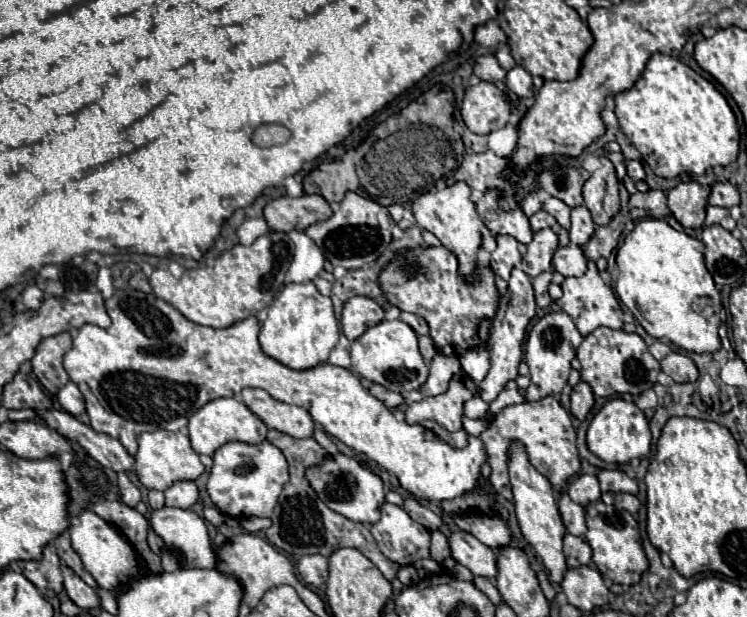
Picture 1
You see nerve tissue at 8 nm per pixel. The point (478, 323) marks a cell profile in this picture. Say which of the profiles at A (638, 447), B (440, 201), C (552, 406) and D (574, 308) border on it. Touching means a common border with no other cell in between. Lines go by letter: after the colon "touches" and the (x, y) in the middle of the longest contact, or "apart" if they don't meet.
A: apart
B: touches (458, 264)
C: apart
D: apart

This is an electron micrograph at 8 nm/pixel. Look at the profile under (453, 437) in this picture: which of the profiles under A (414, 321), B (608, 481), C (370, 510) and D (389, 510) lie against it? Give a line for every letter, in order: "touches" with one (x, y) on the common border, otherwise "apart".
A: apart
B: apart
C: apart
D: apart

